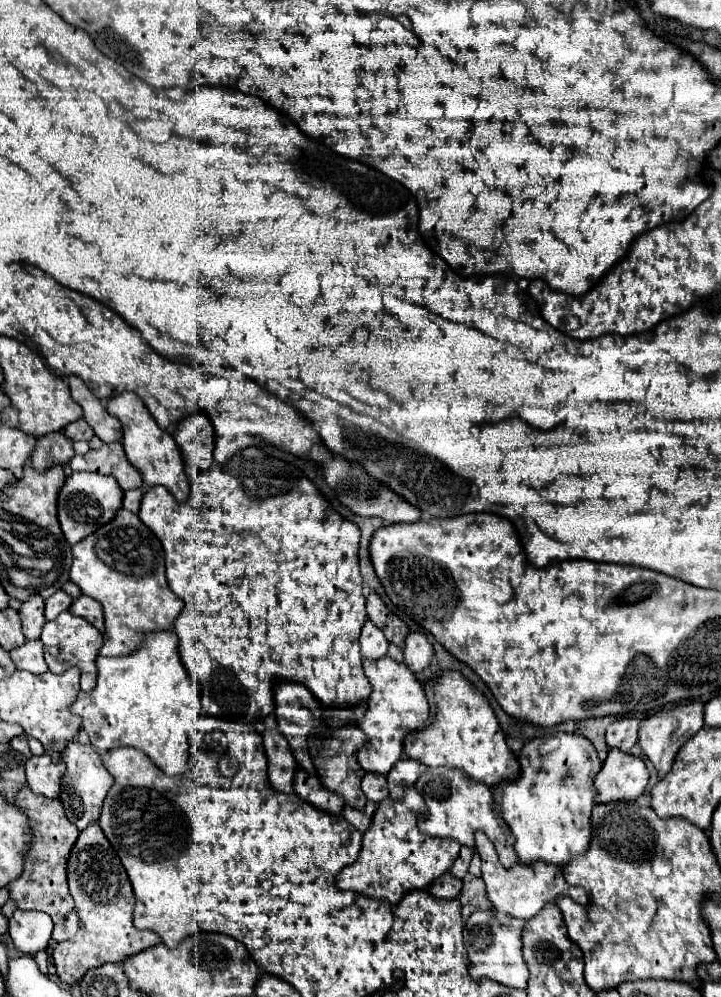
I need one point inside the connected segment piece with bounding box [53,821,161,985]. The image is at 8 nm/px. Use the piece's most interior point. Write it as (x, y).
(103, 897)

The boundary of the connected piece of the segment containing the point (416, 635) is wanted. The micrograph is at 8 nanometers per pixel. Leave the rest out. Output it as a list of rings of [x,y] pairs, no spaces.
[[[411,631],[405,639],[403,653],[405,653],[405,665],[413,673],[421,673],[433,657],[433,645],[423,631]]]

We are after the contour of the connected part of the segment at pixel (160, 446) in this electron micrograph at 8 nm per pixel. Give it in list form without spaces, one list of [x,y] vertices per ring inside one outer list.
[[[125,391],[125,393],[109,399],[107,411],[113,413],[121,421],[125,455],[131,461],[131,465],[141,471],[143,481],[147,485],[163,485],[179,501],[185,501],[189,497],[189,479],[185,475],[185,463],[183,463],[181,449],[177,447],[175,439],[157,425],[157,421],[151,417],[151,413],[143,405],[143,401],[133,391]]]

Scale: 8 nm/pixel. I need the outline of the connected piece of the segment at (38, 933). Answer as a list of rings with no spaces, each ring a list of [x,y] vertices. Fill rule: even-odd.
[[[15,909],[11,919],[9,919],[9,935],[15,943],[15,947],[21,953],[31,953],[35,955],[39,949],[45,949],[49,939],[51,939],[51,931],[53,931],[53,921],[47,913],[41,911],[25,911],[25,909]]]

